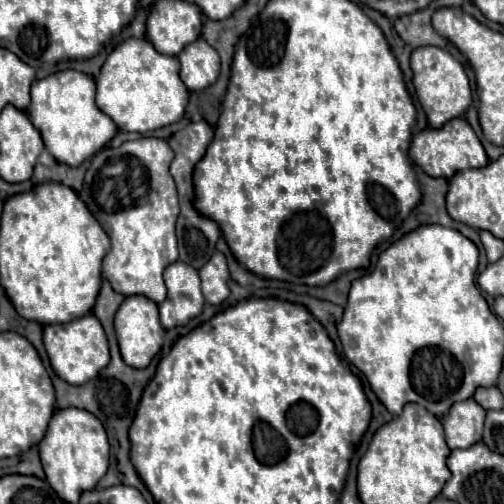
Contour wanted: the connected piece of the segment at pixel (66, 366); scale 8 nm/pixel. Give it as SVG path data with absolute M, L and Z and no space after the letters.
M93 314L81 316L79 320L73 320L73 322L67 322L67 324L45 326L43 342L45 342L45 350L49 354L49 360L51 360L51 366L53 366L55 374L61 380L65 380L73 386L87 384L109 364L107 336L103 332L101 322Z

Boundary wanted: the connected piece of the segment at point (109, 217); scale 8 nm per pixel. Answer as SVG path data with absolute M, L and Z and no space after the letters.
M139 138L121 144L119 148L103 148L91 158L91 166L85 174L85 186L79 192L81 200L89 212L103 226L111 238L111 250L103 258L103 276L109 280L111 288L123 296L147 296L161 304L167 298L167 288L163 284L163 270L177 260L177 236L175 222L179 216L177 188L169 174L169 164L173 152L169 144L161 138Z

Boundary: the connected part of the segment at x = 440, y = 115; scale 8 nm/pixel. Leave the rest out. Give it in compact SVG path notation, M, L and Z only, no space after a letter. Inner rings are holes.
M435 46L417 48L411 54L411 70L413 70L413 86L417 100L421 102L431 128L441 128L447 120L453 120L467 112L471 104L469 78L463 66L449 52Z

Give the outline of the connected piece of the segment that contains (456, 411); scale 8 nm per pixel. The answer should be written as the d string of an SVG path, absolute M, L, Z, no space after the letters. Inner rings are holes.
M473 398L453 404L449 414L443 418L447 446L451 450L457 450L477 444L483 434L483 422L485 410L479 404L475 404Z

